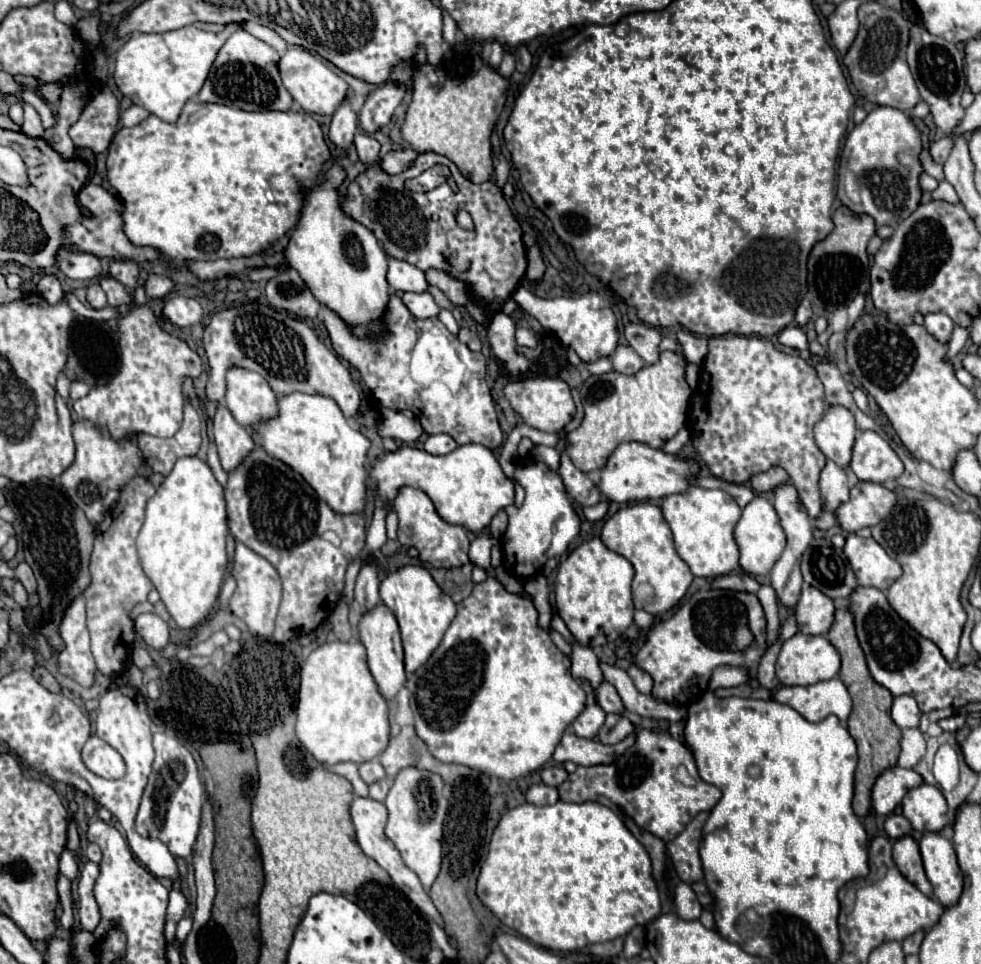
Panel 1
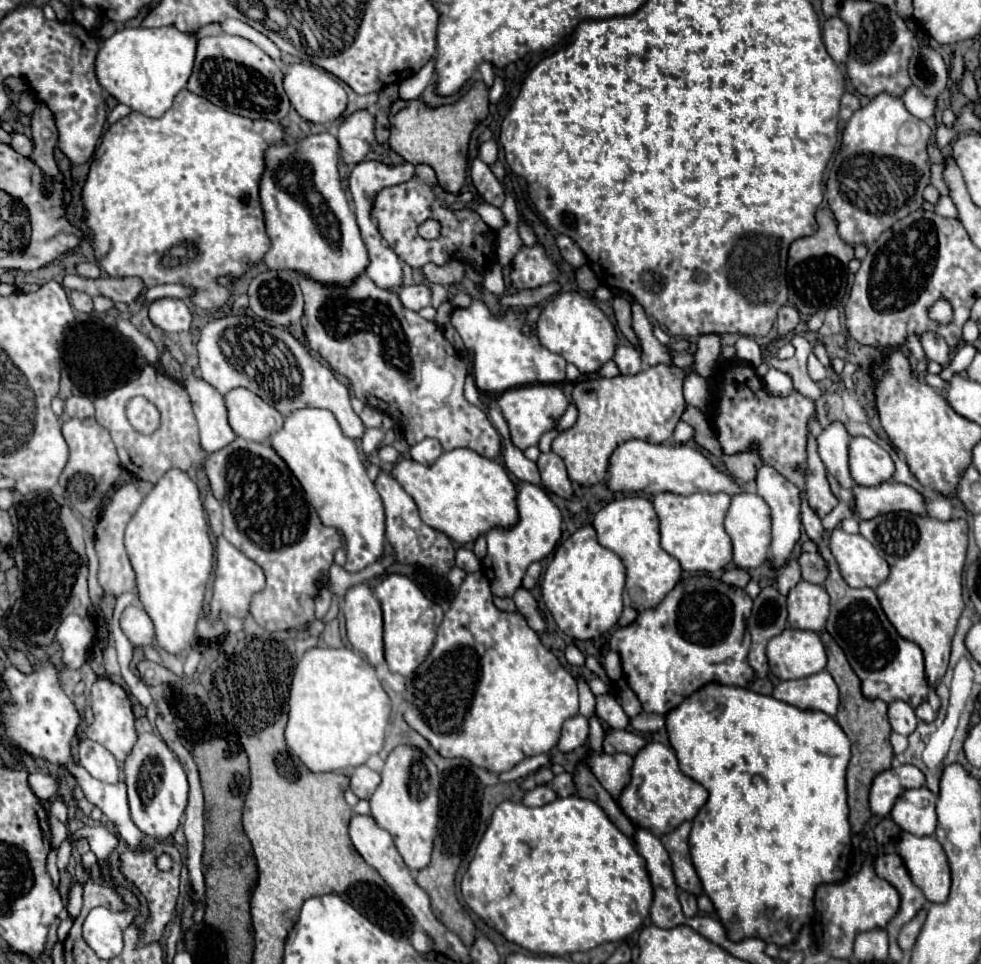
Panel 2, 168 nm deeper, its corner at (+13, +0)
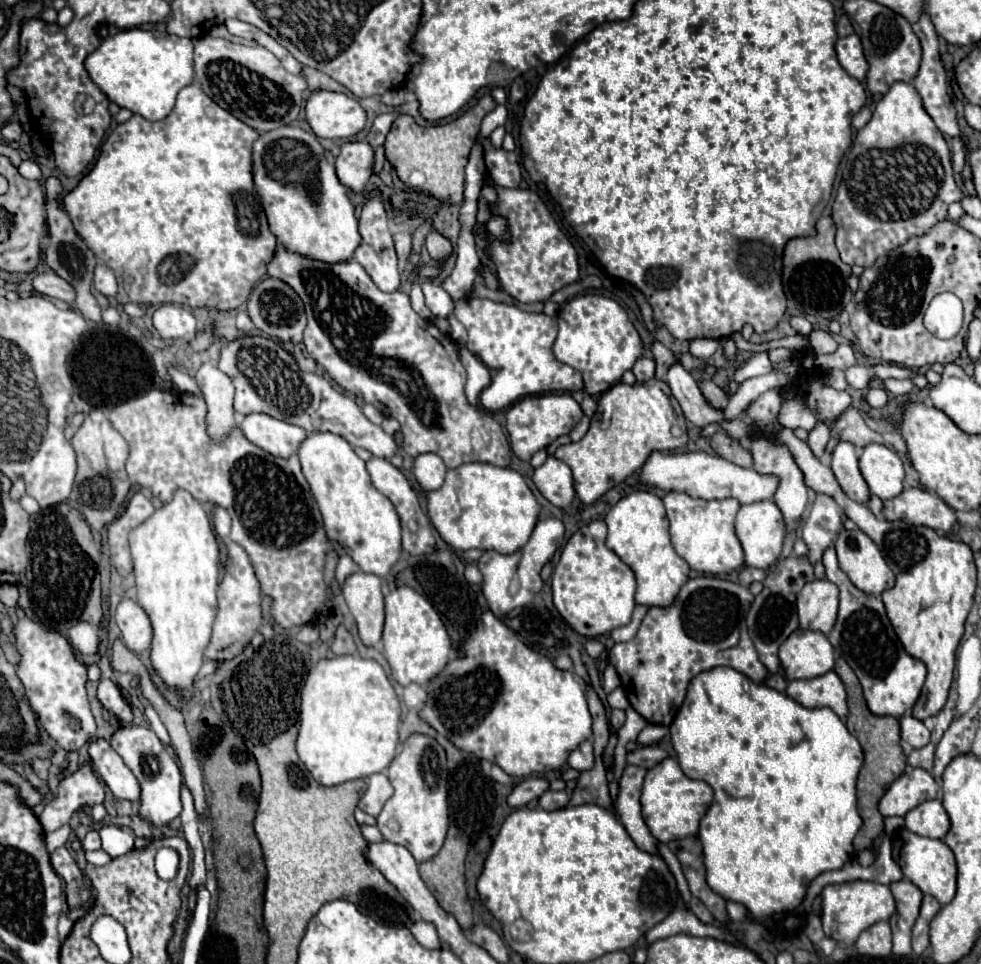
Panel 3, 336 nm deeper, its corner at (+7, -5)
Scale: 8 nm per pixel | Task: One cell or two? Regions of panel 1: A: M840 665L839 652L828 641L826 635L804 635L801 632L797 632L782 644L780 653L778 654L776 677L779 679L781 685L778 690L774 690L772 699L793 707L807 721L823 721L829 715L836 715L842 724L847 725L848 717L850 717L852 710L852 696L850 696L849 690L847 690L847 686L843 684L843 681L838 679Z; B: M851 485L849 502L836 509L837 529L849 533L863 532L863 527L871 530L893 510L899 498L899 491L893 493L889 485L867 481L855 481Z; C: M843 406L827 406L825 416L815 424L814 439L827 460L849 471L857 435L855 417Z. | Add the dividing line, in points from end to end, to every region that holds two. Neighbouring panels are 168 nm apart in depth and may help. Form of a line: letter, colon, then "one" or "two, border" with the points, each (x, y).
A: two, border (837, 678), (833, 676), (808, 685), (781, 685)
B: one
C: one

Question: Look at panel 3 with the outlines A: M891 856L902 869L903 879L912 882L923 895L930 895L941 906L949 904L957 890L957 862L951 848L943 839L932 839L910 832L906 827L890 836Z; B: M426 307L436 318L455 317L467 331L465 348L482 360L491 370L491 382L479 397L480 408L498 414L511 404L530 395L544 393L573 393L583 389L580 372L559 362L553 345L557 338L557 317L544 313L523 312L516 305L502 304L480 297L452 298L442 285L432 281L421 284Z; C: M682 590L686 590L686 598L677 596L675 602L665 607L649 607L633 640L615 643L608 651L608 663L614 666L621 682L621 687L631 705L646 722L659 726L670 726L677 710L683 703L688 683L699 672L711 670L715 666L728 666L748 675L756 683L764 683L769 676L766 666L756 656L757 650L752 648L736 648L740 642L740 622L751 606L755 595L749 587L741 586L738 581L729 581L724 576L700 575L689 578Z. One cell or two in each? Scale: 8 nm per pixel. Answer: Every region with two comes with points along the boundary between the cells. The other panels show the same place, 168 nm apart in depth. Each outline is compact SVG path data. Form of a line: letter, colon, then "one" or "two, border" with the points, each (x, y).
A: one
B: one
C: one

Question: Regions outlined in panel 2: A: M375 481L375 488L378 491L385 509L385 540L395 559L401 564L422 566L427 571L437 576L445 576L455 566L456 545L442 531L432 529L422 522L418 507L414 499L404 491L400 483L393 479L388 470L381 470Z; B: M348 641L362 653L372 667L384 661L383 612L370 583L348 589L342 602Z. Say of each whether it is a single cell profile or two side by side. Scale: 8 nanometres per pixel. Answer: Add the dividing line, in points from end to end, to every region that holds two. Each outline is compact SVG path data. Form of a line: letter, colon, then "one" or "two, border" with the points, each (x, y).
A: one
B: one

